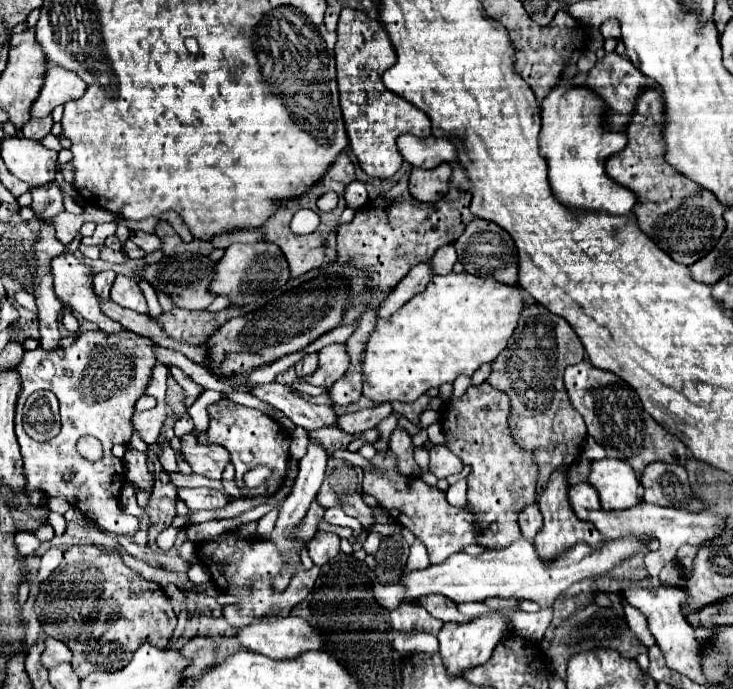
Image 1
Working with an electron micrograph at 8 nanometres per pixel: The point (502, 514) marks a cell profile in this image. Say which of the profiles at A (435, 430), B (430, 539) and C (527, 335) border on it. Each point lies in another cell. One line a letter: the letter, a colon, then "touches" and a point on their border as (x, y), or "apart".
A: touches (444, 433)
B: touches (474, 522)
C: touches (512, 435)

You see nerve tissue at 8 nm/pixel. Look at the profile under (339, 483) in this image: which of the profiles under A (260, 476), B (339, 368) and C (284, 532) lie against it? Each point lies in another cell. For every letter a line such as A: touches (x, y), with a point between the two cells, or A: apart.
A: apart
B: apart
C: touches (323, 480)

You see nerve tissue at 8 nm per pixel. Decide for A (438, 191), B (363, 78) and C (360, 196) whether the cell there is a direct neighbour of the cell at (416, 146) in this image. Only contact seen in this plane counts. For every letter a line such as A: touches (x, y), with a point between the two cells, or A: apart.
A: touches (434, 167)
B: touches (408, 133)
C: apart

